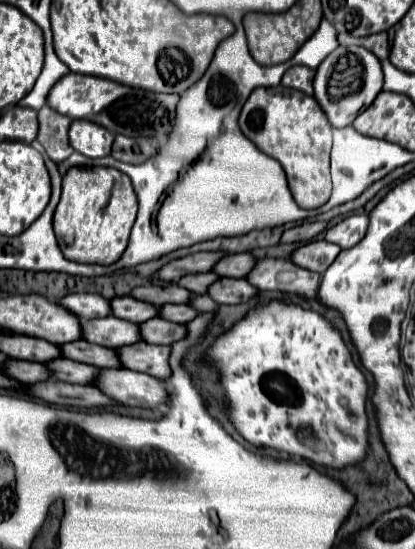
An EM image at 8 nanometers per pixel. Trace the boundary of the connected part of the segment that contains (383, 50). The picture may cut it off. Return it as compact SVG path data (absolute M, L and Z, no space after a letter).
M375 33L371 37L361 37L361 39L345 35L345 37L339 37L339 43L341 45L359 45L359 47L365 47L373 55L377 55L379 61L385 61L389 57L389 37L387 37L387 33Z

